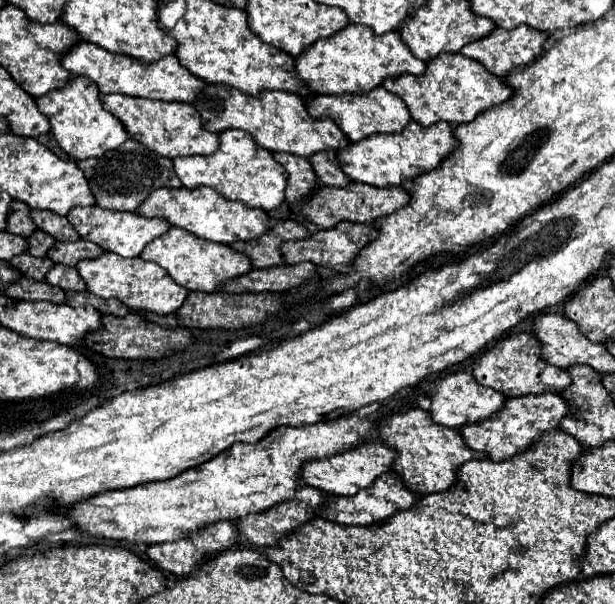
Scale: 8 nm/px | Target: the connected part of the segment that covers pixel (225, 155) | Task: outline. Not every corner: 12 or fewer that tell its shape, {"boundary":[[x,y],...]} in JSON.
{"boundary":[[241,129],[207,157],[175,157],[187,189],[207,185],[263,211],[287,187],[267,149]]}

